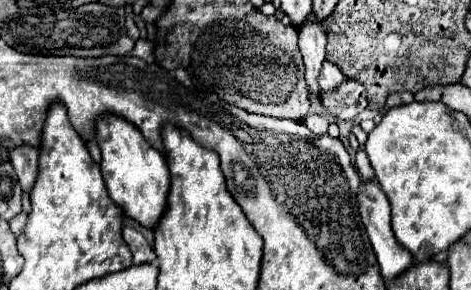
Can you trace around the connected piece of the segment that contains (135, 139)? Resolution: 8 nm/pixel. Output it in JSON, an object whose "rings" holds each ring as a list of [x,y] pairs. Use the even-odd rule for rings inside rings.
{"rings":[[[103,115],[97,121],[97,143],[101,147],[101,173],[109,191],[109,197],[119,205],[127,217],[135,219],[147,229],[155,229],[165,215],[167,197],[171,189],[171,177],[165,157],[155,151],[141,135],[141,131],[115,115]]]}

